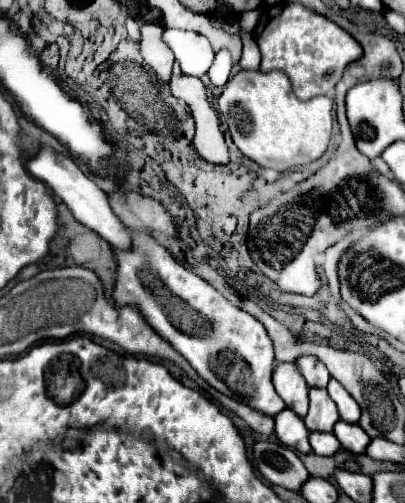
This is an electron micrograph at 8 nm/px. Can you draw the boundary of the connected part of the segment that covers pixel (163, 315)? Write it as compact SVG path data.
M133 232L133 248L129 252L115 250L115 254L117 284L113 296L117 304L137 306L153 330L169 340L215 390L271 418L287 408L271 382L277 360L261 322L229 304L213 286L185 270L147 232Z

